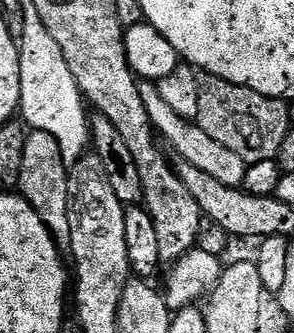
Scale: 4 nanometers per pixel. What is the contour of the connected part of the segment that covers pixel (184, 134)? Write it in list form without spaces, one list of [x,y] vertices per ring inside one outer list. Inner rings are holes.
[[[141,82],[140,92],[142,93],[142,105],[146,105],[146,113],[150,113],[150,121],[156,128],[159,138],[169,148],[172,146],[179,158],[190,161],[190,165],[196,166],[197,169],[203,169],[208,176],[215,177],[221,185],[243,188],[248,164],[242,161],[242,157],[238,157],[238,153],[233,153],[231,149],[226,149],[226,145],[214,141],[214,137],[202,133],[202,129],[197,127],[195,122],[183,119],[181,115],[174,113],[174,109],[166,105],[159,86],[155,82]]]

